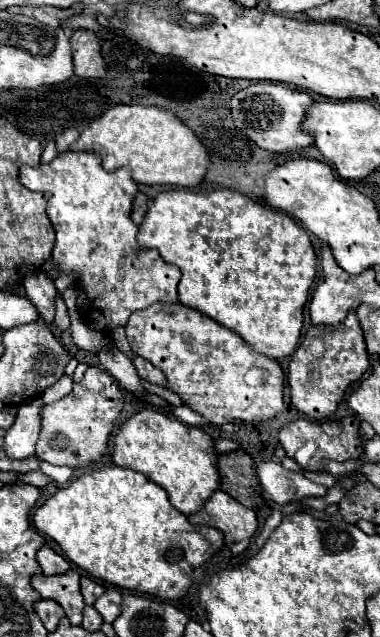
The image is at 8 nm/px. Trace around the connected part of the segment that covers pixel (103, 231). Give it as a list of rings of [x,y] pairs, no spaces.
[[[66,151],[58,153],[50,163],[40,163],[38,167],[20,167],[20,181],[30,191],[50,191],[46,213],[56,231],[56,245],[52,257],[56,259],[60,271],[80,273],[80,279],[74,283],[74,289],[78,291],[78,311],[84,321],[96,321],[98,329],[116,329],[118,325],[124,325],[128,321],[132,311],[146,309],[156,301],[178,303],[176,287],[180,281],[180,271],[174,265],[168,265],[156,249],[142,251],[136,241],[138,227],[130,219],[130,211],[138,185],[132,179],[130,169],[118,169],[108,173],[102,169],[102,161],[96,153]]]

